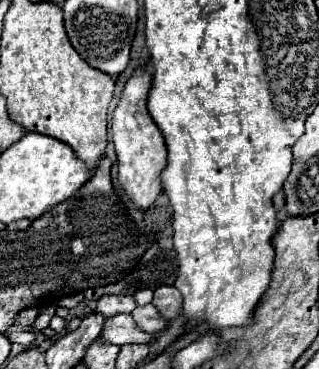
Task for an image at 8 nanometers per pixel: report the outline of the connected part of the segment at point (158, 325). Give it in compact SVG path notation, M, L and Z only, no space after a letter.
M153 304L137 306L137 310L133 310L133 312L131 312L131 316L133 316L135 324L137 324L141 330L149 332L149 334L153 334L153 332L159 332L159 330L167 328L167 322L157 314L157 308L155 308Z

